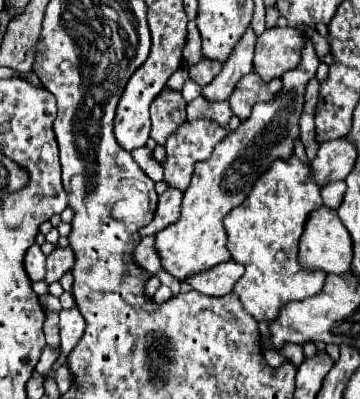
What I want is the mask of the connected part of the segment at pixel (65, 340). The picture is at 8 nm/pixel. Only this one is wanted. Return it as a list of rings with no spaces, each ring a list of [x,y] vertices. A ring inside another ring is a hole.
[[[74,308],[70,310],[60,310],[60,348],[62,348],[62,356],[60,360],[54,364],[54,370],[62,364],[66,364],[66,356],[70,354],[70,350],[76,346],[76,342],[80,340],[80,336],[84,334],[84,318],[80,312],[76,312]]]

